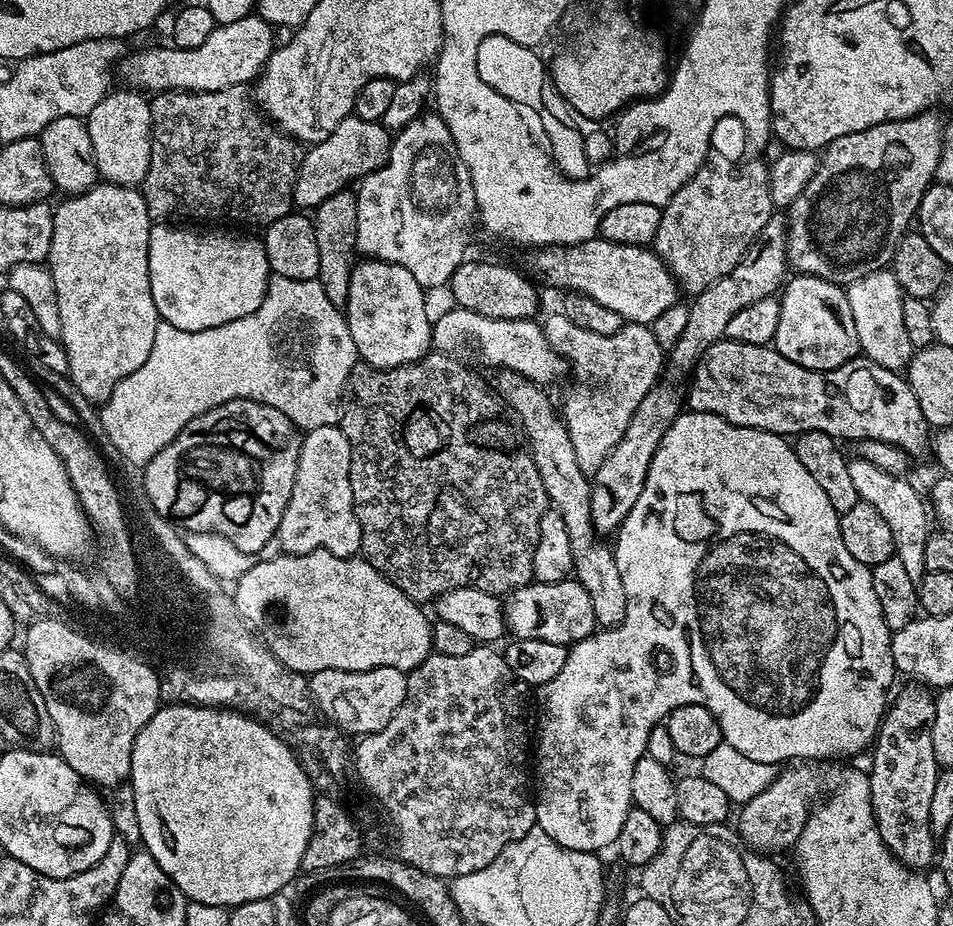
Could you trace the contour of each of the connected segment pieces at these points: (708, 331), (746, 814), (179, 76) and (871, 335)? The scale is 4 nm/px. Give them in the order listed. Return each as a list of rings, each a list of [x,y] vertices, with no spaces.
[[[772,215],[762,226],[758,238],[748,247],[742,262],[730,270],[730,274],[720,276],[706,290],[702,290],[698,295],[691,297],[688,304],[690,318],[686,322],[686,327],[682,330],[678,342],[674,342],[672,348],[666,352],[666,368],[670,373],[680,376],[691,373],[696,363],[714,346],[719,340],[726,337],[726,325],[738,314],[738,310],[743,310],[745,306],[750,306],[750,302],[758,302],[758,298],[776,296],[781,291],[785,283],[786,275],[784,271],[789,271],[788,263],[788,225],[783,219],[779,220],[779,215]]]
[[[808,762],[785,767],[776,775],[774,782],[770,782],[770,786],[762,790],[762,794],[754,794],[754,798],[747,800],[739,809],[740,817],[736,820],[736,828],[741,836],[739,839],[752,851],[772,854],[768,852],[795,849],[798,838],[802,834],[802,826],[806,826],[808,814],[821,795],[820,780],[812,768],[815,767]]]
[[[258,14],[238,18],[238,22],[218,26],[202,42],[202,46],[194,46],[194,50],[182,50],[165,46],[165,48],[144,48],[141,52],[129,51],[118,65],[118,76],[125,80],[127,87],[132,90],[143,90],[148,94],[158,92],[217,92],[227,88],[248,86],[259,77],[274,51],[272,44],[273,25],[266,23]]]
[[[890,270],[871,272],[847,285],[846,291],[861,353],[884,369],[899,372],[907,369],[915,348],[903,325],[902,306],[906,293],[898,286],[898,278],[894,278]]]

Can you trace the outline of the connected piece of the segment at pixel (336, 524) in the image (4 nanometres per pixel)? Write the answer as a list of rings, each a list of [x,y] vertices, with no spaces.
[[[335,424],[330,426],[318,426],[317,428],[309,428],[303,433],[300,441],[300,453],[298,454],[298,474],[294,478],[294,490],[290,494],[290,502],[286,506],[286,510],[282,514],[282,522],[278,533],[278,544],[280,540],[279,551],[289,556],[301,556],[302,554],[310,554],[311,552],[329,552],[335,556],[351,556],[355,557],[360,550],[360,527],[358,526],[358,518],[352,509],[352,491],[350,490],[350,442],[346,442],[346,434]]]

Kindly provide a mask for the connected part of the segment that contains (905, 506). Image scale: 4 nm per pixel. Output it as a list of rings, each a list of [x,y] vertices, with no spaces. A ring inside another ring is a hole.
[[[854,458],[849,461],[850,479],[853,481],[854,490],[858,491],[860,500],[874,506],[878,514],[885,519],[886,526],[893,535],[894,552],[899,562],[905,566],[905,571],[915,582],[920,581],[925,574],[923,551],[926,550],[926,538],[932,531],[930,512],[917,490],[905,477],[886,474],[876,466],[865,460]]]

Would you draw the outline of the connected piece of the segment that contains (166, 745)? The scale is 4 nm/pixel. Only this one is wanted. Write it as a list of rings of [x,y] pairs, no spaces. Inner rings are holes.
[[[165,703],[142,726],[132,747],[132,774],[130,791],[134,794],[134,806],[138,810],[140,839],[154,862],[166,870],[166,874],[194,904],[218,906],[225,910],[237,908],[242,902],[254,902],[254,898],[266,898],[275,892],[284,892],[301,871],[302,854],[306,854],[306,842],[310,842],[316,800],[312,796],[312,784],[299,764],[297,753],[270,732],[267,725],[242,711],[223,708],[201,708],[194,704]]]

